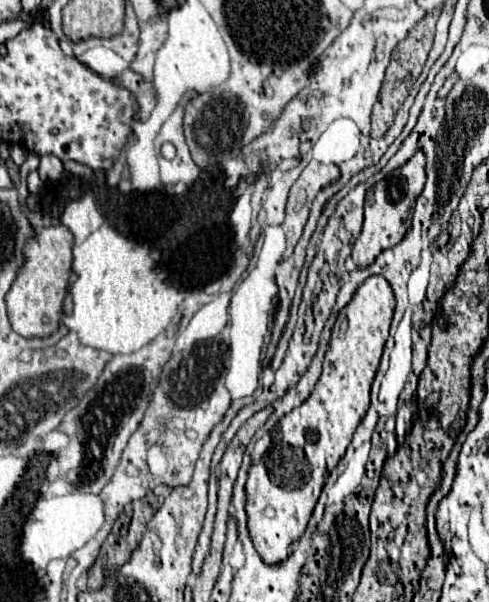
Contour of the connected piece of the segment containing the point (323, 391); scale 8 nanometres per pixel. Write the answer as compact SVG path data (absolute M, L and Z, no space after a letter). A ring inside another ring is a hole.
M370 276L358 288L354 298L340 312L340 316L334 324L330 348L328 348L326 360L324 360L324 370L322 370L322 376L320 376L314 392L302 406L294 408L292 412L288 412L286 416L280 418L278 428L280 428L282 440L278 444L278 450L274 446L274 450L266 458L262 458L262 462L252 464L252 468L248 472L248 482L246 482L248 530L250 530L250 538L256 546L256 552L268 566L282 564L290 556L290 546L302 538L302 534L308 526L308 520L314 512L314 506L320 498L320 492L326 484L328 474L338 464L338 460L344 456L344 452L352 440L354 428L360 424L362 416L366 414L366 410L370 406L370 388L372 388L372 382L374 382L374 376L376 376L376 370L378 370L378 364L382 358L384 344L388 340L388 330L392 324L394 308L396 308L394 292L384 276Z

